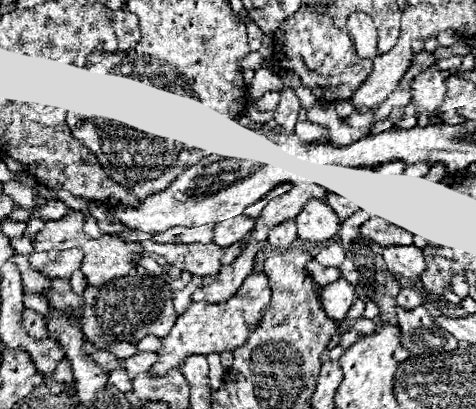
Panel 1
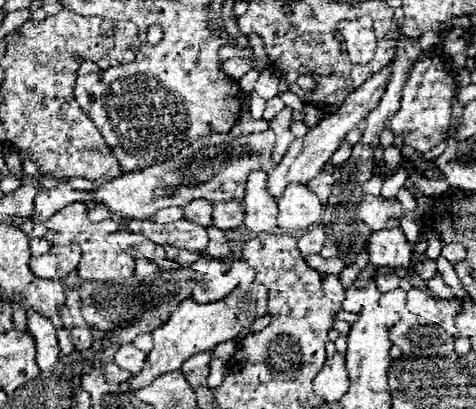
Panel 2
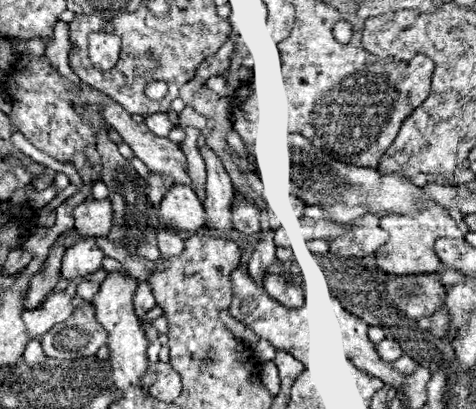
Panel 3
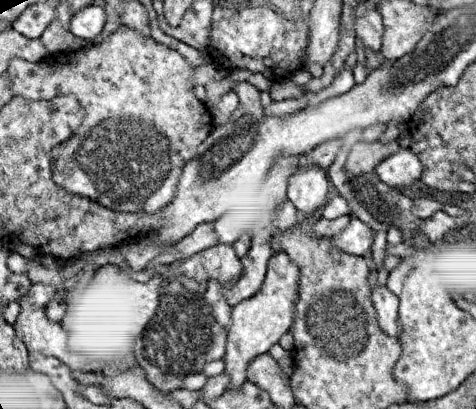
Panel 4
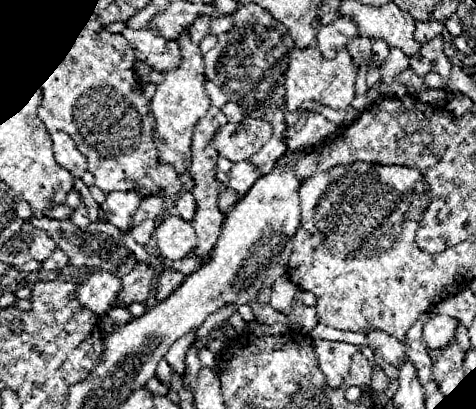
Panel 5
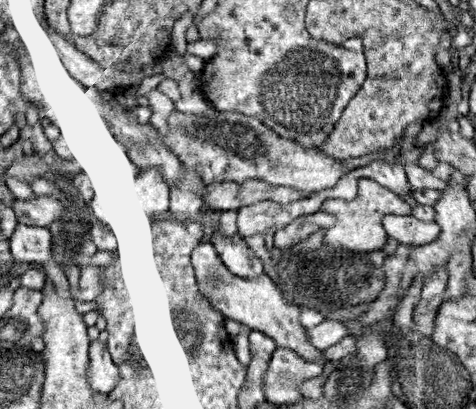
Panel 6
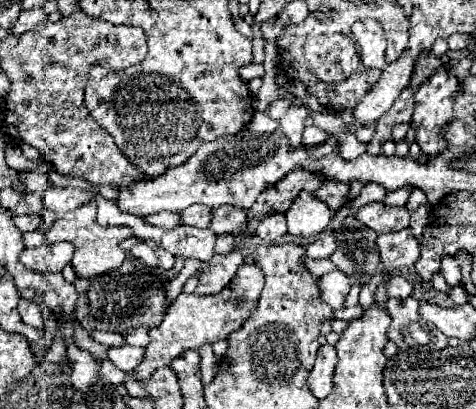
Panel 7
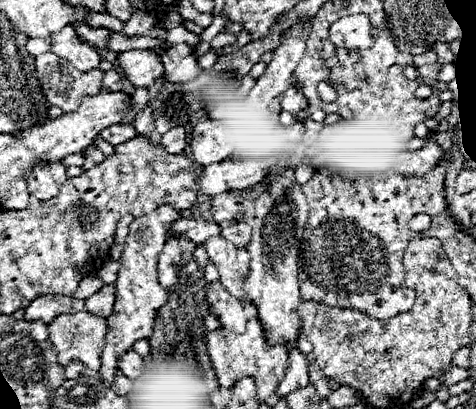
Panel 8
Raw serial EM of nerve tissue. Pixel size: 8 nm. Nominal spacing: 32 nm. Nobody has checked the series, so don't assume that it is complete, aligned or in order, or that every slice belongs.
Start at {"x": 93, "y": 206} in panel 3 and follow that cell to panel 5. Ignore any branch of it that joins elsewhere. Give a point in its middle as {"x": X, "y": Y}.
{"x": 137, "y": 284}

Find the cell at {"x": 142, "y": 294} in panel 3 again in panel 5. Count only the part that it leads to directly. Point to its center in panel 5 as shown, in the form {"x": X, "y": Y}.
{"x": 120, "y": 207}

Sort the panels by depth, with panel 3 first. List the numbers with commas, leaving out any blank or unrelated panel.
3, 8, 2, 6, 7, 1, 4, 5

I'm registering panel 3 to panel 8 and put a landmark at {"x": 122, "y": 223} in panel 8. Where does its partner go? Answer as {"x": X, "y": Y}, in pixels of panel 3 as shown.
{"x": 228, "y": 322}

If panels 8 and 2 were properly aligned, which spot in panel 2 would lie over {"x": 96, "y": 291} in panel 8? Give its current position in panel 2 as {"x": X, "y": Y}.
{"x": 210, "y": 369}

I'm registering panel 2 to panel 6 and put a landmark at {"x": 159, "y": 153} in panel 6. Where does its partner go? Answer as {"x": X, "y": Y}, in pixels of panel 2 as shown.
{"x": 286, "y": 171}

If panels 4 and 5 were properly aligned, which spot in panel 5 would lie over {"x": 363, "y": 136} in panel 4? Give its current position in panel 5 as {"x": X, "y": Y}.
{"x": 141, "y": 308}

